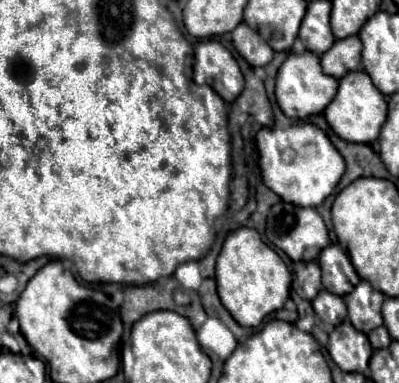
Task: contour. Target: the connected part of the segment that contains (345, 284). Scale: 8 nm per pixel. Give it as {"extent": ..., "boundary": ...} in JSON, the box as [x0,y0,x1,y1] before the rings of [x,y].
{"extent":[318,244,360,296],"boundary":[[[332,244],[320,252],[318,264],[322,268],[322,286],[338,296],[352,292],[360,282],[356,270],[345,250]]]}

